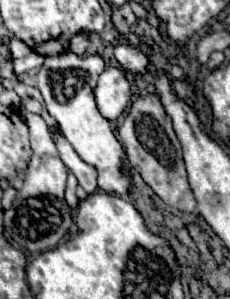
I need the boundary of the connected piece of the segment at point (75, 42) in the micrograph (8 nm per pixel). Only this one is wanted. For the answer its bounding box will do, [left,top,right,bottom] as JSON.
[69,33,89,55]

